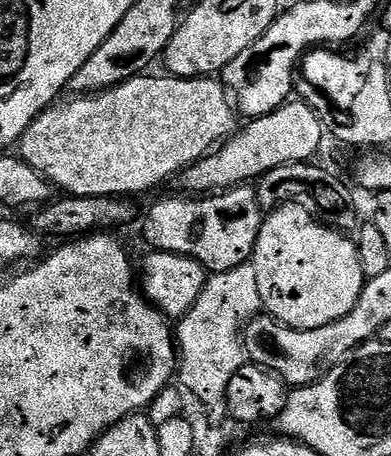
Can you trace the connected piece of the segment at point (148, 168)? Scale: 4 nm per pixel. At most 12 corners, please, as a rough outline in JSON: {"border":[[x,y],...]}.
{"border":[[133,76],[41,112],[20,158],[135,198],[236,131],[218,78]]}

